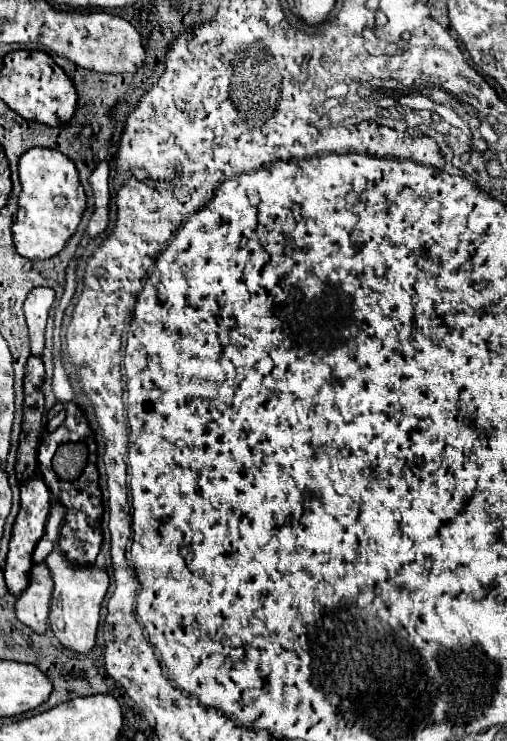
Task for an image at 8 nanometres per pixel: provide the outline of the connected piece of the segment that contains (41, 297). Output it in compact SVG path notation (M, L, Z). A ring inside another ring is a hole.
M36 287L24 303L24 315L26 315L28 329L30 329L32 355L36 355L36 357L42 357L42 351L44 351L44 329L46 329L48 311L54 303L54 297L56 297L54 289Z

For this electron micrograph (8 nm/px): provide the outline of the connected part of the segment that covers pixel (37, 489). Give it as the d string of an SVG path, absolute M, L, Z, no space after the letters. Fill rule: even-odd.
M40 475L34 477L34 481L22 483L20 491L22 491L20 513L16 517L16 523L14 523L14 531L12 531L12 539L10 539L10 551L8 551L6 569L4 569L8 591L14 597L18 597L26 589L26 585L30 583L30 567L34 565L32 563L32 551L44 533L44 525L46 525L48 511L50 511L50 491L48 491L48 487Z

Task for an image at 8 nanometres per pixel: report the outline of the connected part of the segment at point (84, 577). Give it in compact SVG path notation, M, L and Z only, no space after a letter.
M54 547L54 551L44 561L50 567L52 579L54 579L54 593L50 603L50 627L58 641L76 651L76 653L88 653L94 647L98 621L100 621L100 607L104 601L104 595L108 591L108 573L104 567L98 565L78 565L72 563L64 553Z

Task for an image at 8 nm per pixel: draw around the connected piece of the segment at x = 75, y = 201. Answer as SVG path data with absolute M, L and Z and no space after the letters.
M34 147L20 157L18 173L22 193L18 201L16 221L12 225L16 249L26 259L50 259L66 247L68 239L76 233L80 219L86 211L86 193L80 183L78 169L74 161L70 161L60 151Z

